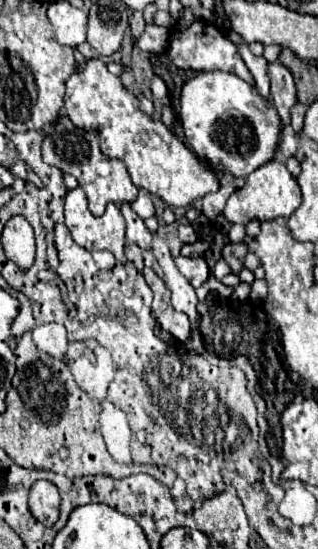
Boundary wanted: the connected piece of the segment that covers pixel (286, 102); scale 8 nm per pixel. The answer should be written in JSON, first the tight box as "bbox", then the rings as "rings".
{"bbox":[269,63,297,127],"rings":[[[269,63],[269,79],[271,79],[271,97],[281,115],[281,125],[287,127],[291,123],[291,107],[297,103],[293,75],[285,65]]]}

